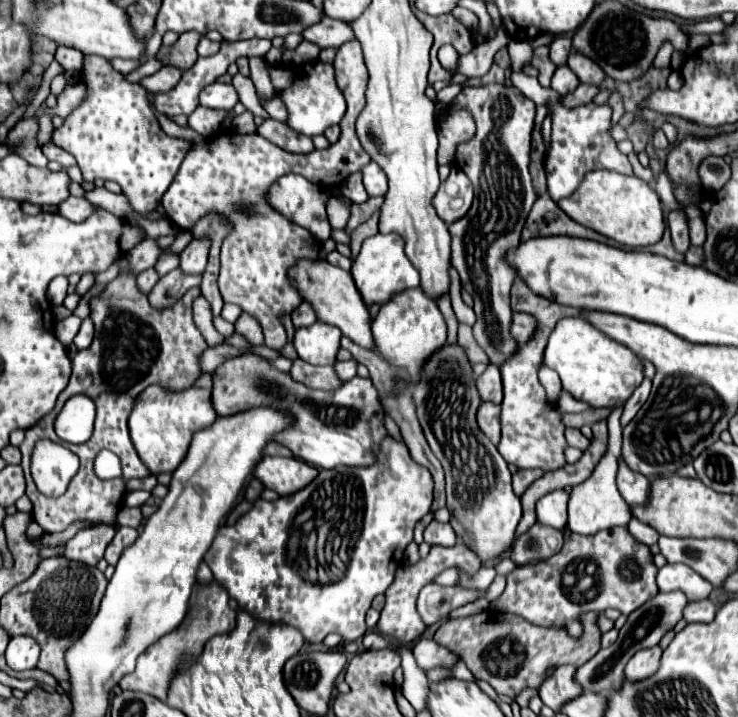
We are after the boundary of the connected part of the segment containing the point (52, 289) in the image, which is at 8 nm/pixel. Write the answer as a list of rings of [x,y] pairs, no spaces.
[[[54,277],[54,281],[50,281],[50,285],[48,285],[48,299],[54,305],[62,305],[62,301],[66,297],[66,289],[68,289],[68,279],[66,277]]]

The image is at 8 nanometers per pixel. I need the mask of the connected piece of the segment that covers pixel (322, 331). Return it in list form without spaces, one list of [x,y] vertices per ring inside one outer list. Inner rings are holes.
[[[316,321],[310,327],[296,329],[294,333],[294,347],[298,357],[312,365],[330,365],[336,361],[336,353],[340,349],[340,329]]]

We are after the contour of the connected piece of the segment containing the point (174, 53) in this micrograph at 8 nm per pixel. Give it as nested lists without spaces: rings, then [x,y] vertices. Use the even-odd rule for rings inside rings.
[[[188,31],[184,35],[178,37],[178,41],[170,47],[170,51],[164,51],[164,45],[160,47],[156,59],[164,65],[164,67],[178,67],[180,71],[190,69],[198,55],[196,55],[196,45],[200,41],[200,33],[196,31]]]

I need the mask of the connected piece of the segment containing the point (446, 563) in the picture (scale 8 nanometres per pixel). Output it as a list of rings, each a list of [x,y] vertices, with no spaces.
[[[462,543],[460,545],[454,545],[454,547],[438,547],[438,545],[434,545],[430,549],[430,553],[428,553],[426,559],[418,561],[416,565],[400,567],[396,571],[394,583],[386,591],[386,605],[384,605],[382,615],[380,615],[380,621],[376,625],[378,627],[378,633],[382,633],[382,635],[386,635],[386,637],[390,637],[394,641],[398,641],[400,645],[410,645],[410,643],[418,641],[422,637],[424,629],[426,629],[426,625],[424,625],[424,621],[422,621],[422,617],[420,617],[420,613],[416,609],[418,593],[420,593],[420,589],[424,585],[432,583],[444,569],[454,567],[454,565],[458,565],[460,569],[466,571],[466,575],[472,577],[478,571],[478,567],[480,567],[480,559],[468,547],[464,547]]]

